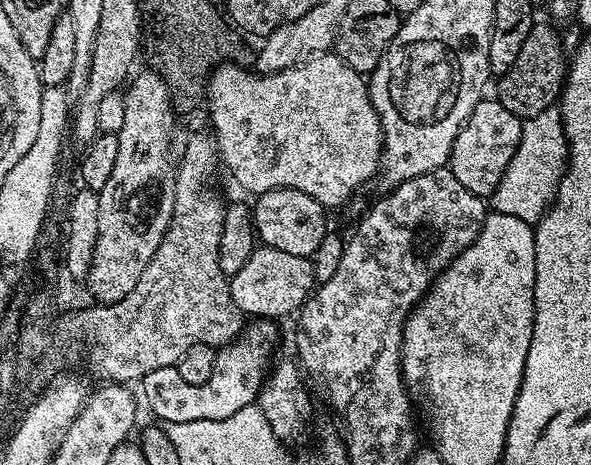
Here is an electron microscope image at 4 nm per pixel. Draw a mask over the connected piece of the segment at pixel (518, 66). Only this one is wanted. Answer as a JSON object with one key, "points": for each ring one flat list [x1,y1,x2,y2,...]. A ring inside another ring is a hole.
{"points":[[536,23,522,42,510,71,499,74,497,81,500,82,496,85,494,97,502,103,502,107,506,107,506,111,510,111,510,115,521,119,533,117,538,115,538,111,546,111,557,104,565,80,566,53,564,57,564,45,555,27]]}

